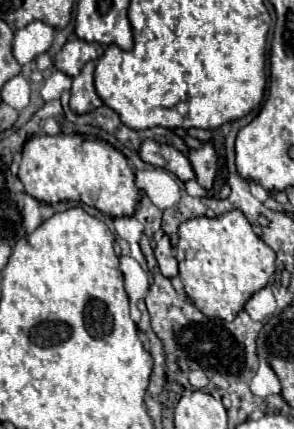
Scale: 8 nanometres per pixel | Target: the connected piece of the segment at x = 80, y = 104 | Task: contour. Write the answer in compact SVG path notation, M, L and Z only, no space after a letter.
M88 62L78 76L72 78L72 98L70 98L70 110L74 114L86 114L102 106L102 100L98 98L94 90L94 62Z

